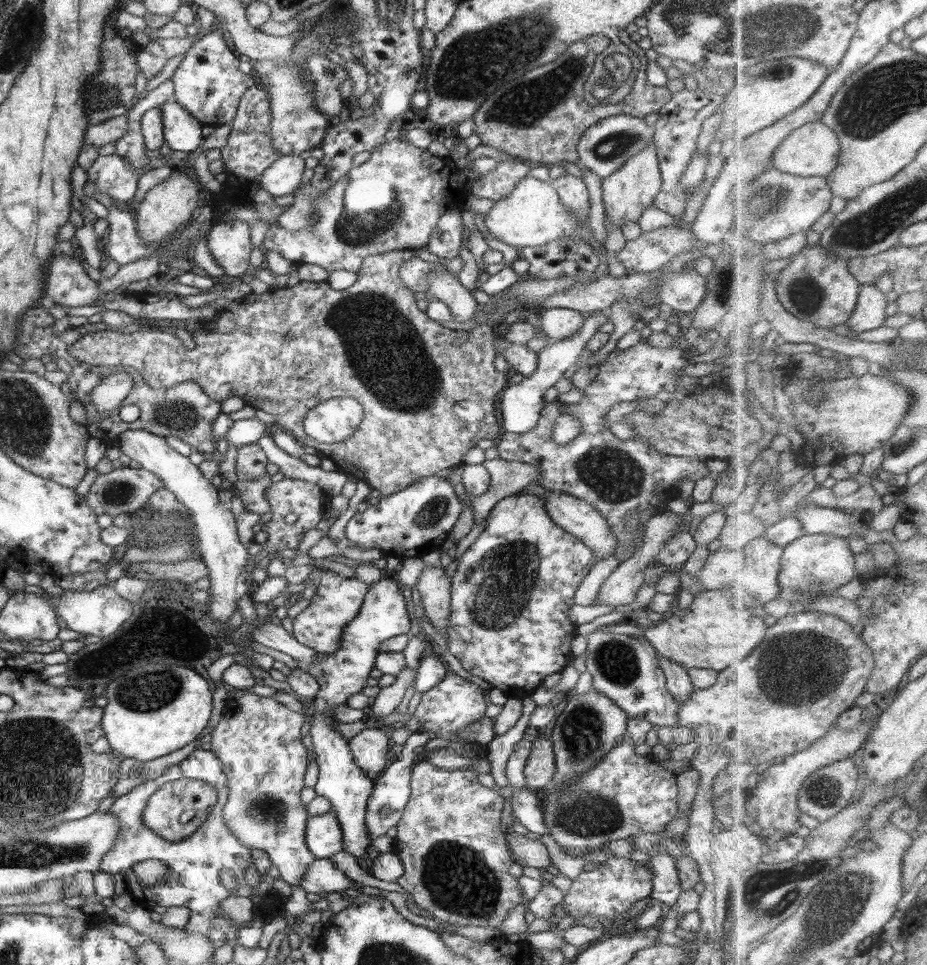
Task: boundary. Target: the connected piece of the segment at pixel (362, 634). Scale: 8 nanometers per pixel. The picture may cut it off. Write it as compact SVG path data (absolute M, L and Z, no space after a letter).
M382 578L368 587L358 617L345 627L340 640L340 648L333 652L316 652L316 662L306 670L320 685L314 700L314 714L310 722L310 735L314 746L315 762L319 767L319 777L314 786L317 796L331 802L332 813L342 828L344 852L352 854L357 860L364 860L368 854L370 837L364 820L366 806L375 779L368 778L353 760L349 741L333 726L334 712L337 705L346 704L350 696L362 691L370 671L375 668L380 643L390 638L407 635L411 631L410 616L406 600L402 595L402 586L392 578Z

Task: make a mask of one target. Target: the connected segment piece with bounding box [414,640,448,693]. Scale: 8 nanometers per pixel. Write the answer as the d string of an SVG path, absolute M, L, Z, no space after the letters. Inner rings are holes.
M429 641L426 649L428 650L419 660L416 670L415 692L426 692L430 687L436 686L446 674L446 666L437 653L435 644Z

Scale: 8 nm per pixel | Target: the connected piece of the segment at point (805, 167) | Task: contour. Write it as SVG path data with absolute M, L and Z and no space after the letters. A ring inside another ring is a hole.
M818 120L794 130L776 150L773 165L784 172L798 174L798 176L827 177L839 167L841 155L839 134L832 126L828 126L823 120Z

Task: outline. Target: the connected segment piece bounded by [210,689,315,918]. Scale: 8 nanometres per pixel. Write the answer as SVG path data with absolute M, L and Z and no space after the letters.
M241 689L230 692L226 702L228 708L211 732L210 748L224 768L225 788L229 790L227 802L222 809L224 822L244 846L266 852L271 864L278 868L279 878L292 885L292 894L283 903L283 912L290 918L305 915L309 912L309 905L314 898L300 886L300 883L306 875L306 869L315 859L306 846L305 828L309 814L306 805L300 799L300 790L305 786L304 777L309 762L308 751L302 743L305 716L270 696L264 697Z

